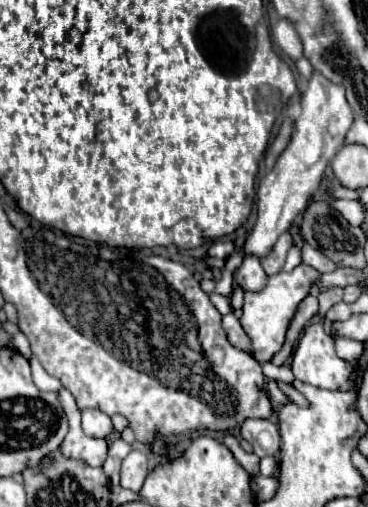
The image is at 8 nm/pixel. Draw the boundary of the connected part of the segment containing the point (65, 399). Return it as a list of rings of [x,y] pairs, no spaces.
[[[61,388],[57,394],[59,394],[61,406],[67,414],[69,426],[71,426],[65,442],[61,444],[63,456],[79,458],[91,466],[101,466],[107,458],[107,440],[95,440],[95,438],[85,436],[85,432],[81,428],[81,412],[79,412],[77,404],[73,400],[69,400],[69,398],[73,398],[71,392]]]

